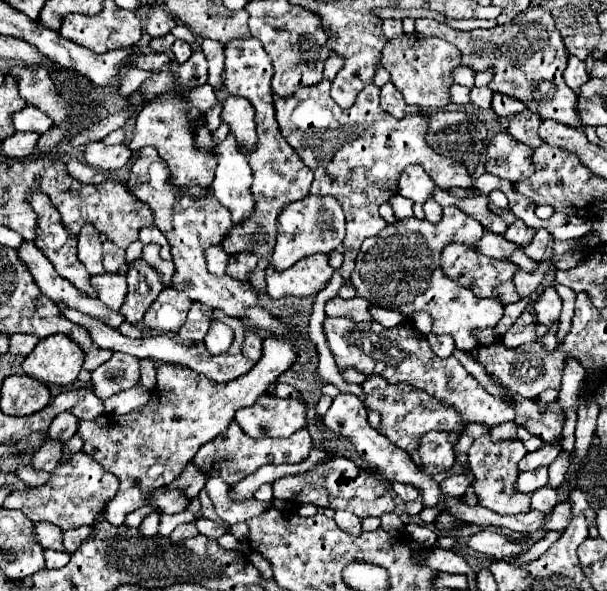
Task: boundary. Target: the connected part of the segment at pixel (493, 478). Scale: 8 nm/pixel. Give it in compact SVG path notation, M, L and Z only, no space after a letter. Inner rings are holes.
M487 433L479 439L475 439L475 443L471 445L467 455L469 466L475 475L475 483L471 487L479 499L479 505L483 505L495 513L501 513L501 515L515 515L515 513L529 511L531 497L519 495L513 491L515 475L519 473L517 463L527 455L527 449L523 447L523 443L519 439L491 441L491 437Z

